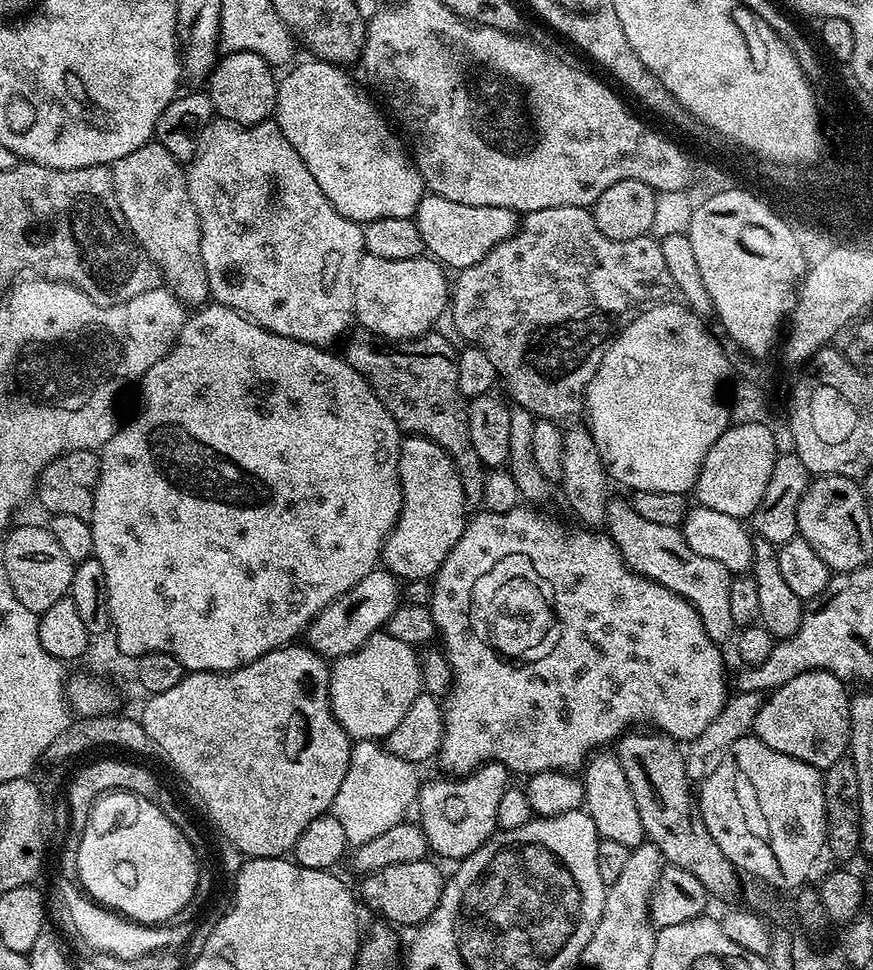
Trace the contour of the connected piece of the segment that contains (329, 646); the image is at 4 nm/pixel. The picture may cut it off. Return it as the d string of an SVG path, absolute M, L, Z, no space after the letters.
M380 566L366 574L346 594L330 602L320 611L306 629L306 644L313 652L329 662L354 654L367 640L385 627L396 608L402 604L402 584L387 568Z

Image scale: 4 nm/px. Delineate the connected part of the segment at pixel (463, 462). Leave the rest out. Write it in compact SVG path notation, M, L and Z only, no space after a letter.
M356 330L347 337L347 340L348 349L343 349L342 352L344 359L348 361L350 367L358 370L358 374L362 374L368 385L376 391L376 397L382 402L384 409L392 415L401 433L433 440L438 446L442 446L442 450L452 459L456 472L464 472L464 476L476 476L478 450L474 450L474 442L470 442L466 404L458 386L456 365L458 352L455 347L452 349L451 342L440 333L440 330L426 332L423 336L414 336L411 340L395 342L389 342L377 336L375 332Z

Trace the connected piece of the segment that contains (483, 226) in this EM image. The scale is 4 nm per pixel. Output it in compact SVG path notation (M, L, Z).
M425 194L420 199L420 205L416 207L415 222L418 226L418 234L422 234L422 242L425 249L441 265L453 270L469 268L494 246L498 246L504 240L509 240L518 227L517 213L502 206L462 206L458 202L450 202L450 198Z

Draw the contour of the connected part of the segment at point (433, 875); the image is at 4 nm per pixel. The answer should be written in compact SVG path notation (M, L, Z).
M425 858L418 862L395 864L386 866L377 872L367 873L363 877L364 885L361 886L359 895L361 897L364 895L385 916L381 917L389 925L412 924L411 926L419 926L430 918L430 914L434 914L446 883L445 873L440 873L439 866L431 864L430 861L431 859Z

